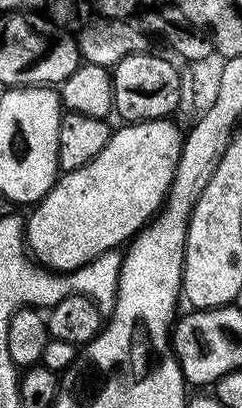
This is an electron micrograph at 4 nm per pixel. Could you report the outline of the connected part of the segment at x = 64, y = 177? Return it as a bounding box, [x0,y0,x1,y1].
[25,121,184,272]

